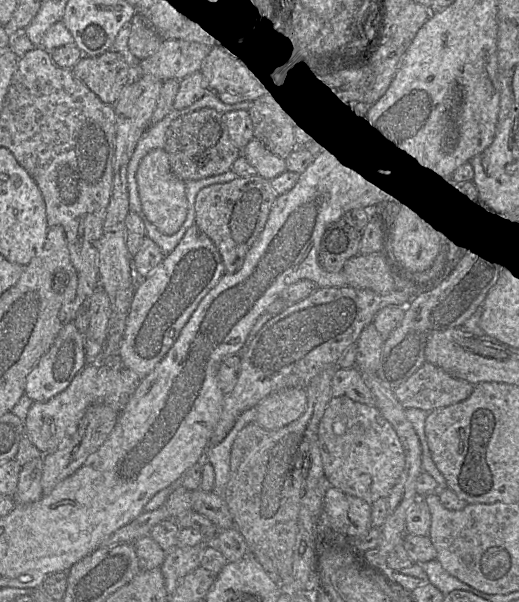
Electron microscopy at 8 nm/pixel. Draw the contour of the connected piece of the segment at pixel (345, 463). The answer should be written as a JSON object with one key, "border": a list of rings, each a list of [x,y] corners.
{"border":[[[346,396],[330,399],[319,423],[318,441],[324,474],[331,486],[369,504],[388,497],[405,467],[405,452],[392,425],[376,407],[355,402]]]}

